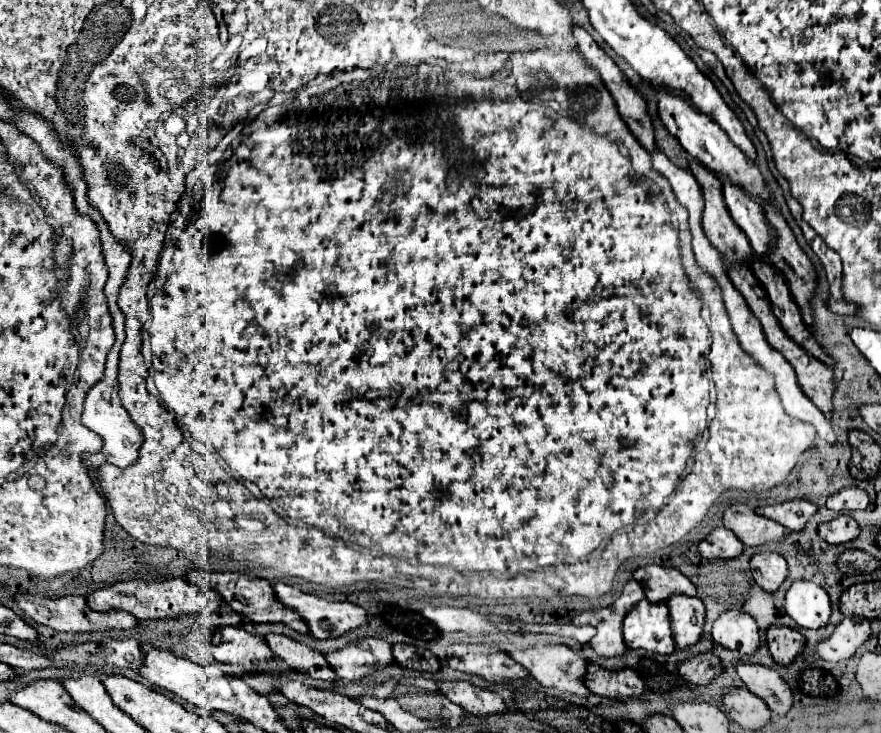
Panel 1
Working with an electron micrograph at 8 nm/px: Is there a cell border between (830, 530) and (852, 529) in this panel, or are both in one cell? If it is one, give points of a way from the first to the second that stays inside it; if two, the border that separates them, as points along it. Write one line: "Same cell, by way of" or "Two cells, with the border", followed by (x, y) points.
Same cell, by way of (839, 534)

